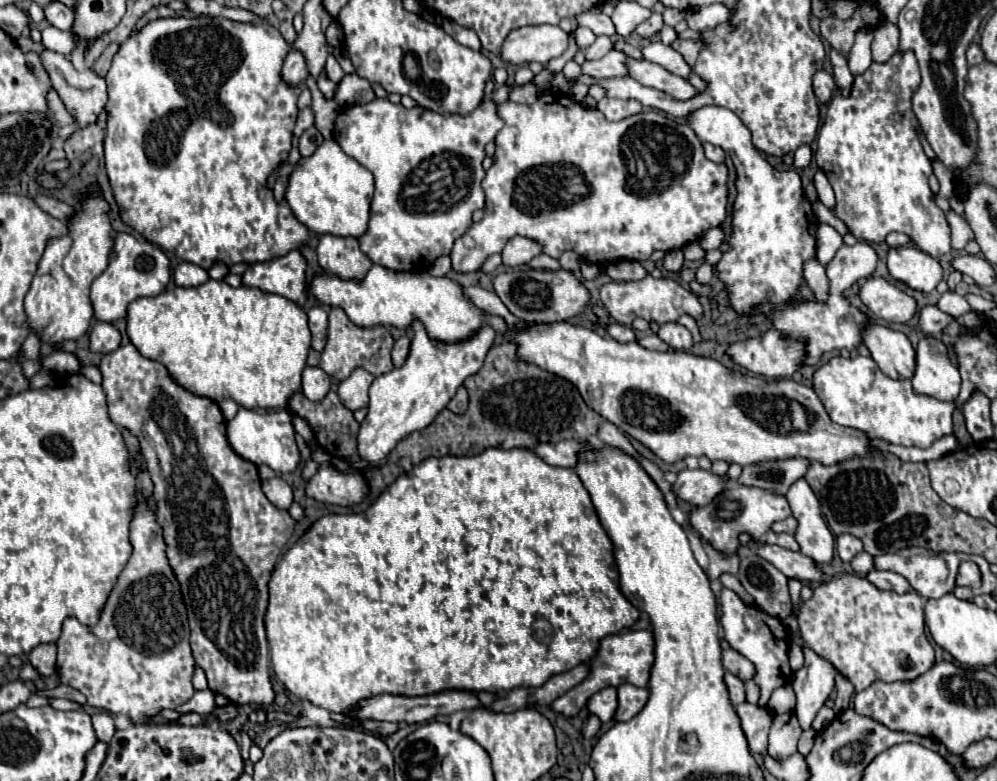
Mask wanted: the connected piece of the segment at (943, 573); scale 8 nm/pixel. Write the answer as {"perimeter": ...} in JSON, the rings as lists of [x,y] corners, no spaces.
{"perimeter":[[[897,550],[897,552],[875,558],[875,566],[879,570],[891,570],[891,572],[901,574],[911,584],[911,588],[925,598],[939,598],[947,590],[955,590],[955,596],[963,598],[963,600],[969,600],[969,598],[981,594],[981,590],[953,588],[953,582],[947,582],[947,578],[949,578],[947,560],[939,554],[903,556],[901,550]]]}

